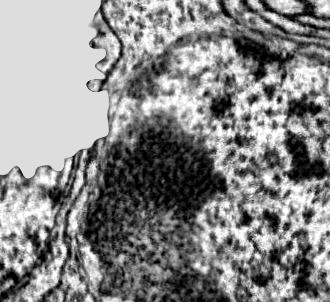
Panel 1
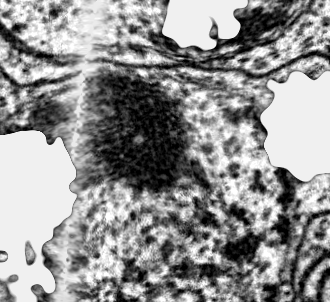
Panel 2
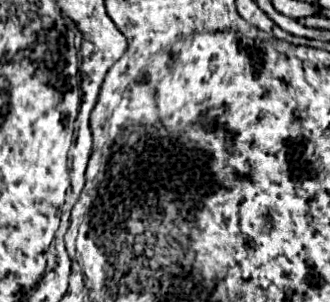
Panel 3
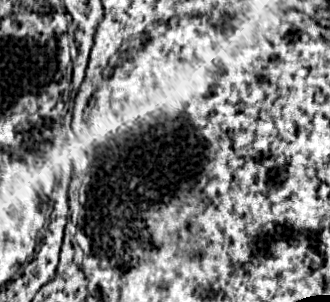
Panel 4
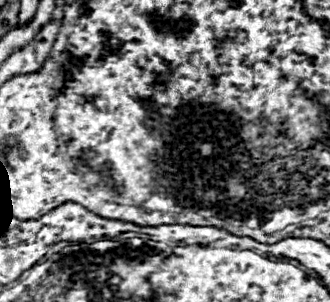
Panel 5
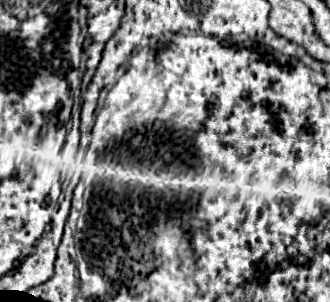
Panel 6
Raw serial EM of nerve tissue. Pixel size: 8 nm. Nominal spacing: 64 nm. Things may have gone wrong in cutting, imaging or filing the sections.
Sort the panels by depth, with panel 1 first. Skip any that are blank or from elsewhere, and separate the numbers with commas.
1, 3, 5, 2, 6, 4

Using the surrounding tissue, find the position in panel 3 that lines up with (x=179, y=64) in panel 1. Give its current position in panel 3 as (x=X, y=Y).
(x=182, y=62)

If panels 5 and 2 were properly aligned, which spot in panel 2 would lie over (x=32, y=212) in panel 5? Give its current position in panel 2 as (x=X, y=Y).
(x=303, y=62)

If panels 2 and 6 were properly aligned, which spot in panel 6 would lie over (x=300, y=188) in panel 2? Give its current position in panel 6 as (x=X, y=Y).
(x=235, y=33)

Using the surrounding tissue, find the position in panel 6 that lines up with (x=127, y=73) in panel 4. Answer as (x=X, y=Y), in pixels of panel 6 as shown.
(x=139, y=72)

